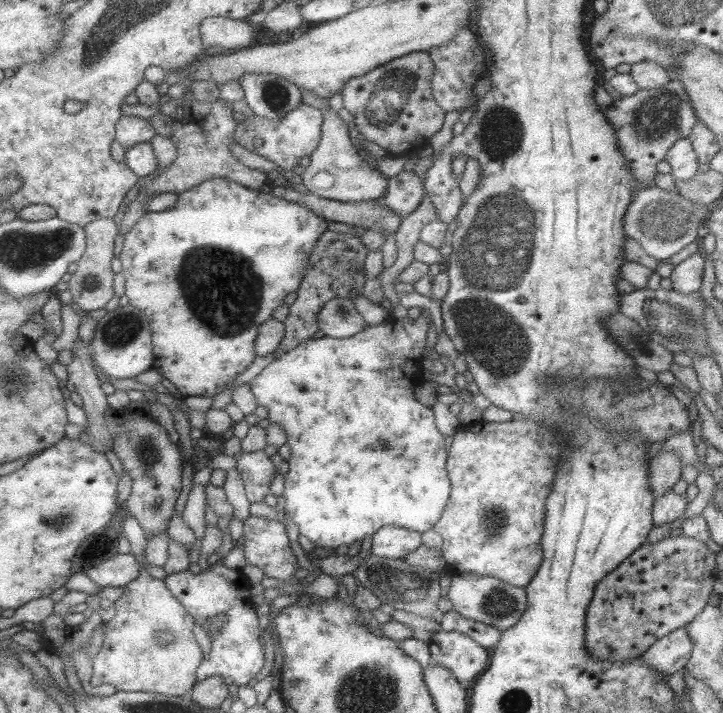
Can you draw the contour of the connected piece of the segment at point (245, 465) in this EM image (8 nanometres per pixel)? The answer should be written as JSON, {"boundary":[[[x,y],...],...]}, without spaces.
{"boundary":[[[244,452],[238,453],[237,470],[243,474],[247,484],[249,499],[254,502],[264,502],[266,496],[271,494],[272,484],[278,476],[278,468],[268,452]]]}

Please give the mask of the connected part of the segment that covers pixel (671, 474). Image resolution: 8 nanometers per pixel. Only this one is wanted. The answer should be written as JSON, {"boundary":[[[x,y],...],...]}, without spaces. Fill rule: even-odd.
{"boundary":[[[659,452],[656,457],[650,461],[650,470],[648,470],[649,485],[653,497],[660,498],[674,488],[674,484],[681,479],[684,467],[681,466],[681,460],[674,452]]]}

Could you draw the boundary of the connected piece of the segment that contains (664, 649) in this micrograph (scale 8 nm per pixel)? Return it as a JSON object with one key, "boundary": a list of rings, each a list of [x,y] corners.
{"boundary":[[[686,627],[677,628],[651,644],[640,658],[658,672],[670,674],[685,668],[691,657],[692,647],[693,642]]]}

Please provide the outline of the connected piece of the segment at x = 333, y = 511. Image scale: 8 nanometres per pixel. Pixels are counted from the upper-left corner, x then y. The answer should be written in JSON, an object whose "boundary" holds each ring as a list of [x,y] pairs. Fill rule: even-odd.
{"boundary":[[[420,316],[416,320],[411,318],[390,318],[382,325],[368,326],[366,331],[353,336],[353,338],[335,338],[334,336],[324,336],[320,339],[312,338],[306,343],[300,344],[294,351],[284,355],[282,359],[268,365],[259,376],[250,384],[261,405],[270,410],[272,424],[283,424],[288,431],[289,444],[292,450],[289,464],[290,471],[286,474],[286,512],[296,522],[300,533],[311,539],[317,547],[338,548],[344,544],[350,546],[356,540],[362,540],[366,536],[373,537],[382,527],[396,525],[415,530],[416,532],[426,532],[434,526],[438,519],[445,512],[450,491],[452,488],[446,462],[448,460],[448,450],[446,450],[445,436],[438,430],[435,423],[435,416],[430,408],[418,404],[418,400],[412,396],[412,388],[421,385],[422,379],[416,380],[416,368],[420,366],[420,354],[426,346],[426,334],[428,334],[428,322],[430,318]]]}

